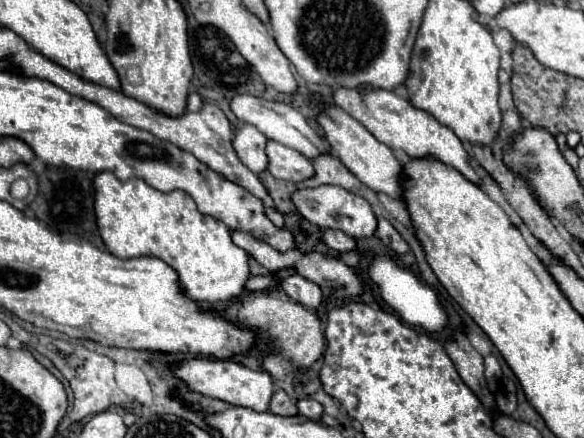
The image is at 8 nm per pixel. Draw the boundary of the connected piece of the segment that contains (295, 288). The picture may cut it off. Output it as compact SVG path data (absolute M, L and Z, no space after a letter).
M297 273L285 277L279 285L293 301L297 301L309 309L317 309L321 303L321 289L317 287L317 283L305 279Z

